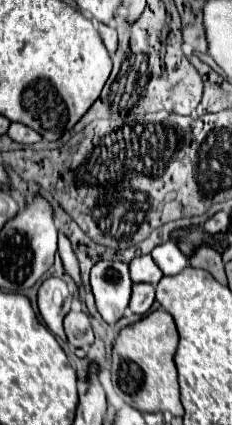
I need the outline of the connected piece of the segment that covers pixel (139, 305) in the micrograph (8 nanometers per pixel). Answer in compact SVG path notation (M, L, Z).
M135 283L133 285L133 295L129 301L129 309L137 315L145 315L155 301L155 287L147 283Z

